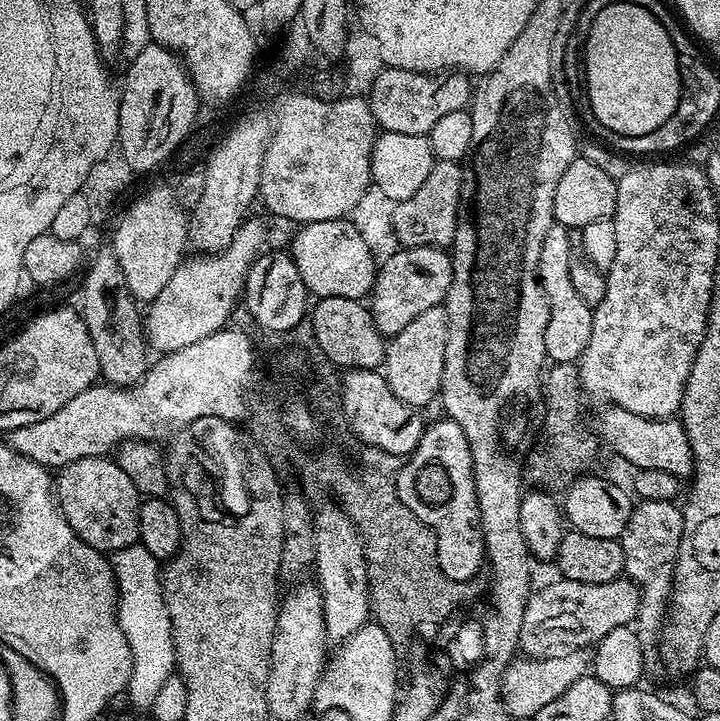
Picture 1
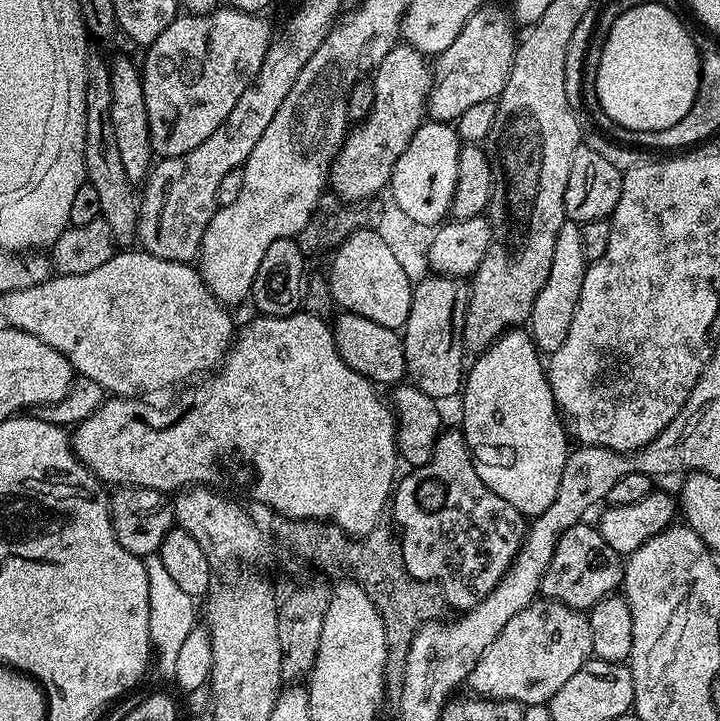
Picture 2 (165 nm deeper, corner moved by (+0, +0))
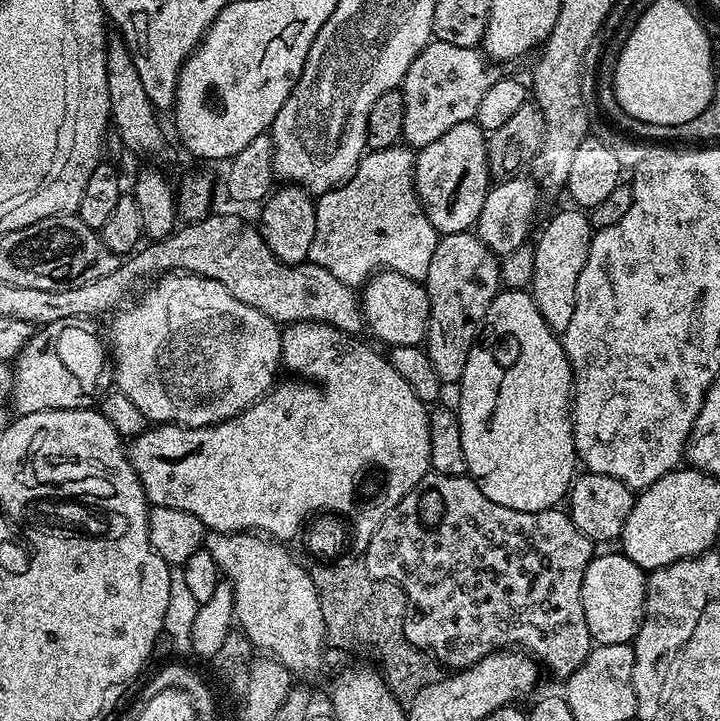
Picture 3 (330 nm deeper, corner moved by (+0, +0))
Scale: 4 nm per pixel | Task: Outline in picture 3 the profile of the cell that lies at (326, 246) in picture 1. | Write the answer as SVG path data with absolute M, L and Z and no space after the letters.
M381 270L362 285L362 307L367 331L392 348L419 345L428 334L430 302L428 290L419 280L411 280L397 272Z

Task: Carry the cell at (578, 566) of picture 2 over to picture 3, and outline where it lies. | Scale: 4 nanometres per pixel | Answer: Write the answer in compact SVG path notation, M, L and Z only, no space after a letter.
M429 471L428 475L422 478L422 482L418 482L418 486L410 490L410 494L406 494L397 504L391 505L385 511L374 538L370 538L367 550L362 553L362 559L375 580L391 580L400 585L406 601L404 614L406 638L421 652L427 652L435 657L445 669L470 668L491 652L520 649L539 661L545 669L548 667L560 682L564 682L588 661L588 655L594 647L590 626L586 626L586 614L582 614L582 578L586 574L586 566L594 555L592 548L593 540L586 538L586 534L582 534L578 526L574 526L567 511L559 507L547 508L541 512L510 510L506 506L498 506L498 502L490 502L490 498L486 498L486 494L482 494L482 490L478 490L476 483L467 475L451 476Z

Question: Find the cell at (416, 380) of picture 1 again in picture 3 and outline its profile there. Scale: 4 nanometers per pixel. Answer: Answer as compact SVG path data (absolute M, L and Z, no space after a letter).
M475 231L441 235L436 241L434 258L430 258L428 273L422 281L430 302L426 351L445 385L455 385L466 370L466 358L484 326L486 310L502 288L501 263L501 257L492 252Z

